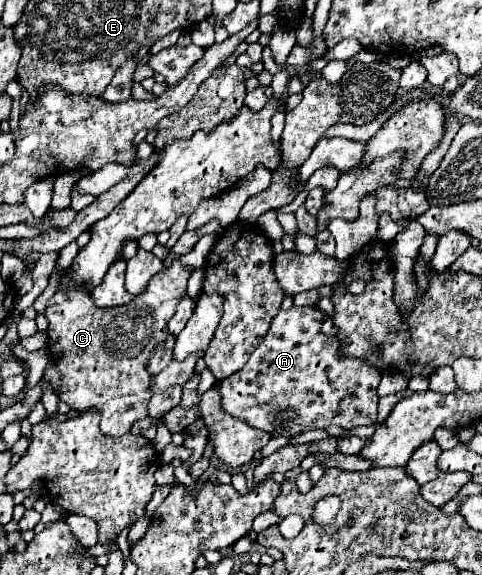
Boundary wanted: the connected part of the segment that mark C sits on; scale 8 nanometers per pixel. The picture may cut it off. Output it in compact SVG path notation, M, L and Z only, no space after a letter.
M175 255L175 259L171 261L169 267L163 267L163 271L159 271L145 287L145 291L141 295L137 295L133 301L129 301L127 305L119 305L119 307L95 307L91 291L87 285L79 285L73 283L73 275L71 267L61 269L55 263L53 273L59 273L59 287L55 291L55 295L49 299L45 315L49 319L49 353L61 373L61 381L59 381L59 389L57 389L57 397L59 401L67 403L71 409L75 411L85 411L85 409L97 409L101 411L101 431L105 435L125 435L135 421L149 417L147 411L147 403L151 399L151 379L153 375L147 369L147 359L153 353L153 349L163 343L169 335L167 323L173 317L175 307L179 305L179 301L185 297L187 291L187 279L193 273L191 267L183 265L181 255Z

